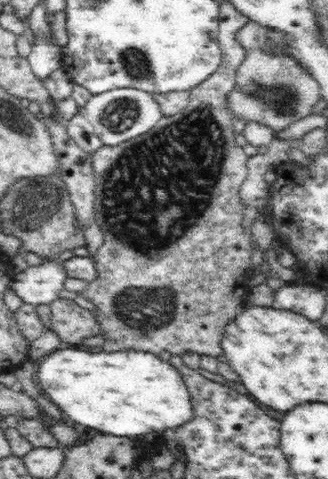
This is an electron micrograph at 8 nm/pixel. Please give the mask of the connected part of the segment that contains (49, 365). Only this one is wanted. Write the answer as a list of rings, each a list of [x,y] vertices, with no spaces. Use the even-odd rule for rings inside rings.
[[[66,347],[65,349],[59,349],[59,351],[54,351],[47,355],[47,359],[39,365],[39,381],[41,381],[41,387],[43,391],[55,401],[59,403],[57,407],[61,407],[60,411],[64,416],[64,419],[70,422],[73,425],[85,425],[90,429],[95,429],[97,432],[108,434],[109,436],[116,437],[129,437],[129,438],[140,438],[139,435],[145,435],[145,433],[166,433],[172,434],[177,427],[181,427],[183,423],[190,421],[193,418],[193,404],[191,404],[189,388],[185,384],[183,379],[183,372],[177,370],[170,361],[165,361],[159,358],[157,354],[151,352],[144,352],[139,350],[133,351],[119,351],[113,353],[98,352],[92,353],[85,351],[85,348],[82,347]]]

